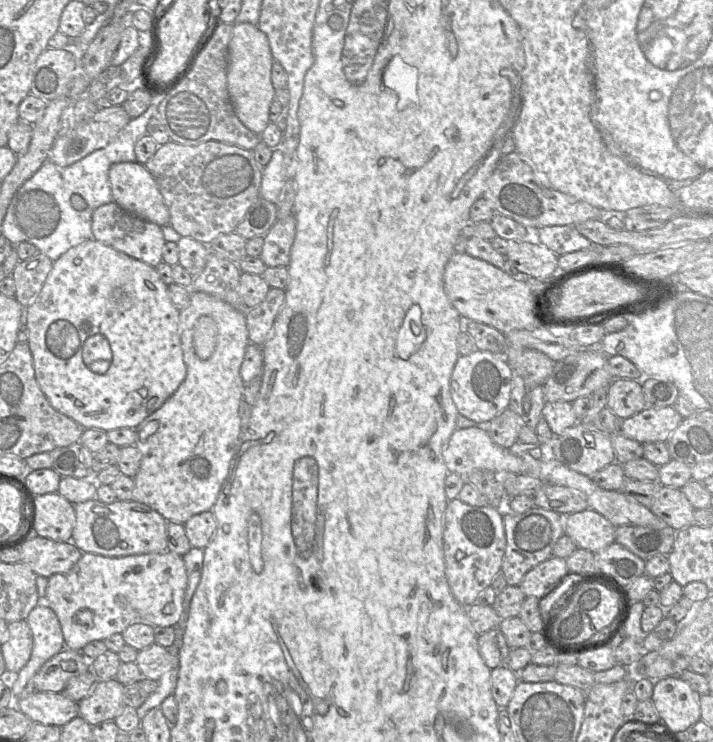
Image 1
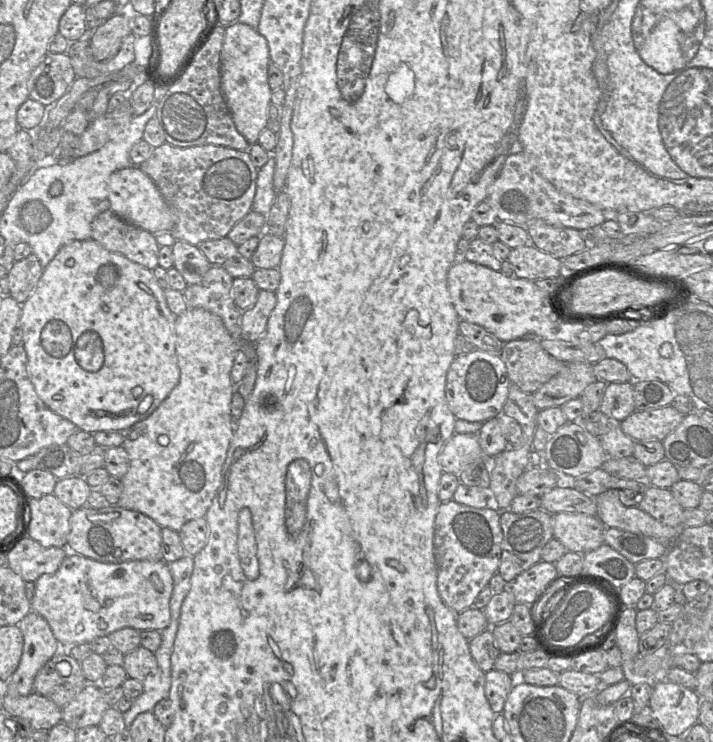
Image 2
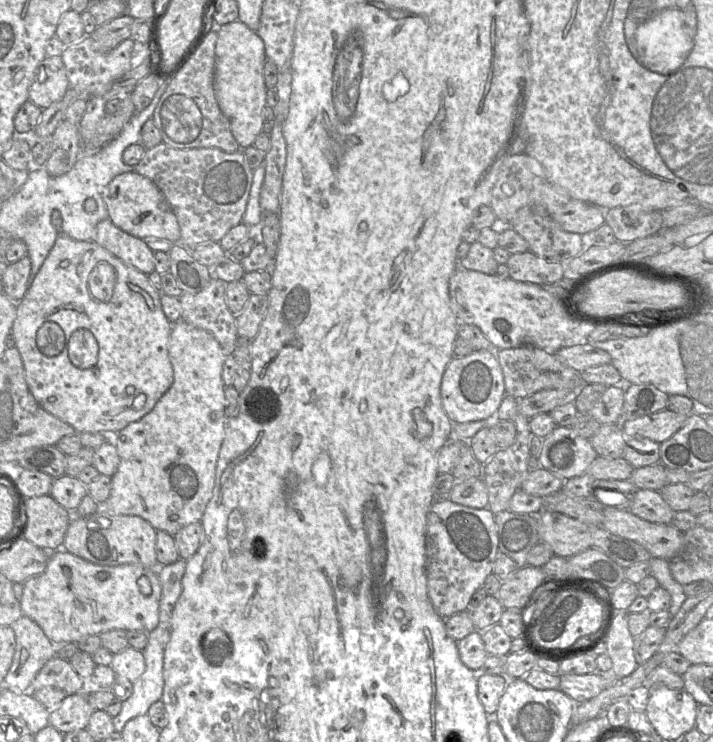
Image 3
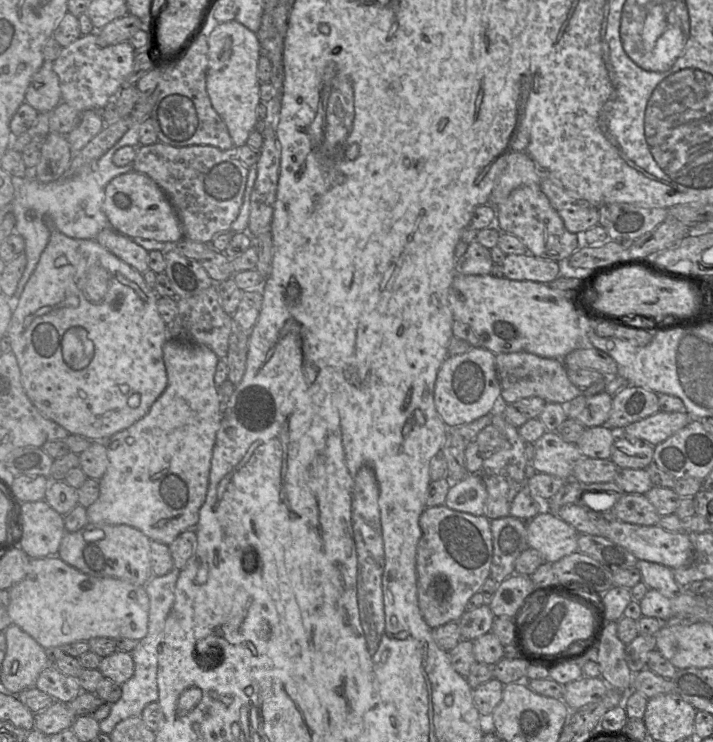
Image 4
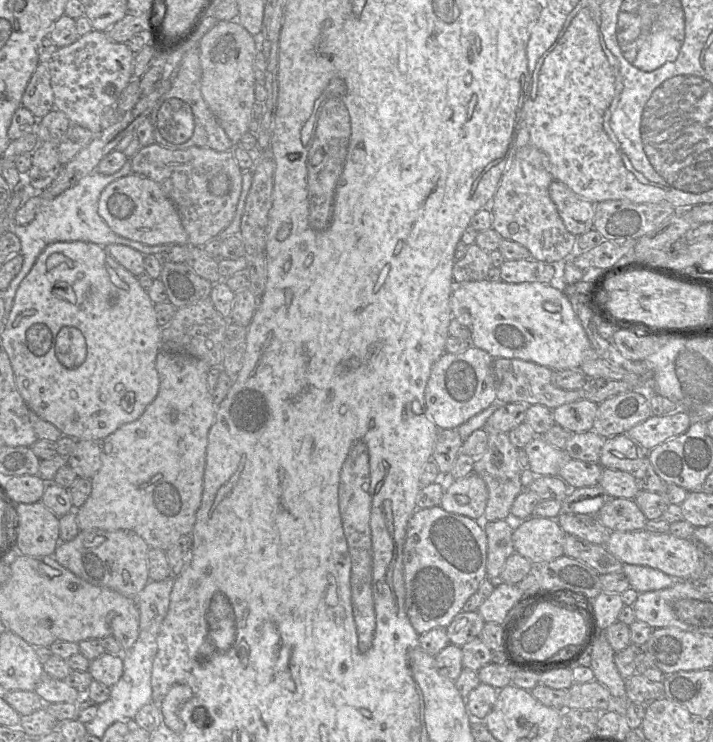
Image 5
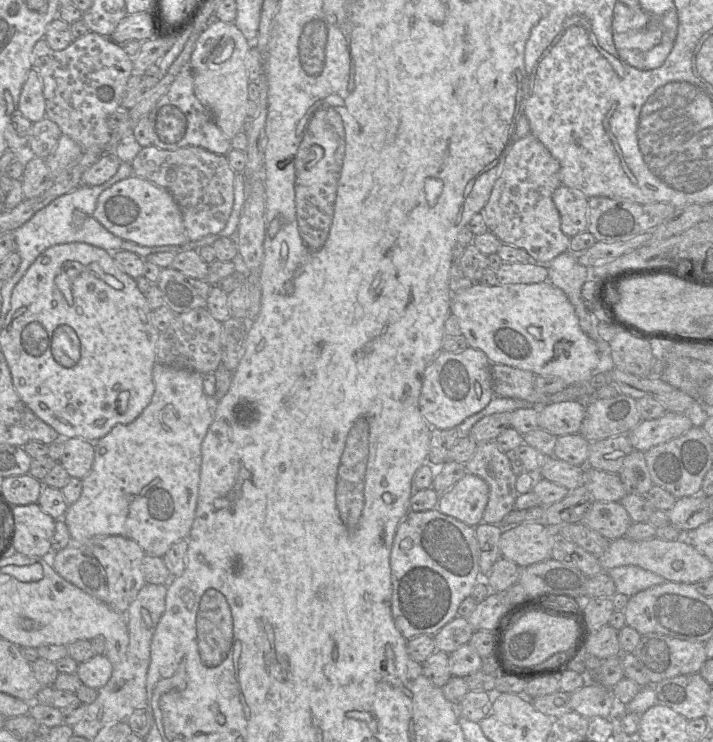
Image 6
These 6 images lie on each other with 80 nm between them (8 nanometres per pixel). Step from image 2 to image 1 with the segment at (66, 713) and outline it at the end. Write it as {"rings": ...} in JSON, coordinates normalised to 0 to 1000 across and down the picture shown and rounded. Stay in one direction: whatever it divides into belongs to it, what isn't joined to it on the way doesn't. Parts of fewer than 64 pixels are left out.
{"rings":[[[163,915],[137,918],[123,939],[109,946],[111,965],[133,978],[160,970],[174,951],[175,925]]]}

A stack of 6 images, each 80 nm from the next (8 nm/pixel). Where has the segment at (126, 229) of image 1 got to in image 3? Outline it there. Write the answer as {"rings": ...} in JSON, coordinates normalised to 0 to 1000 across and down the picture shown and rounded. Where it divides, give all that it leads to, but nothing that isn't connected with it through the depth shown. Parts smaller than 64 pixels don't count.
{"rings":[[[153,294],[137,301],[132,325],[205,371],[217,365],[217,340],[201,322],[174,313]]]}

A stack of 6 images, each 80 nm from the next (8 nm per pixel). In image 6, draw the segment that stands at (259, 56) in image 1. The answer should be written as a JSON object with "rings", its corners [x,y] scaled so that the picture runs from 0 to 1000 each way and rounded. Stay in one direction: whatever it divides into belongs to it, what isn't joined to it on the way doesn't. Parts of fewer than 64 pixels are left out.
{"rings":[[[304,27],[281,46],[266,78],[273,128],[295,148],[304,170],[321,189],[339,177],[346,159],[351,109],[345,75],[349,66],[348,54],[328,31]]]}

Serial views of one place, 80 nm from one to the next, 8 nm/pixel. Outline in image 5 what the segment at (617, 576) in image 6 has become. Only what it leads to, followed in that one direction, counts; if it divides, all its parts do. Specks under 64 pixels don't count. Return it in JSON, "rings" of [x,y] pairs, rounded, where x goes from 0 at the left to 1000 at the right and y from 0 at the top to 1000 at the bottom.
{"rings":[[[875,760],[872,771],[881,779],[884,791],[896,799],[937,792],[948,783],[923,767],[900,761]]]}

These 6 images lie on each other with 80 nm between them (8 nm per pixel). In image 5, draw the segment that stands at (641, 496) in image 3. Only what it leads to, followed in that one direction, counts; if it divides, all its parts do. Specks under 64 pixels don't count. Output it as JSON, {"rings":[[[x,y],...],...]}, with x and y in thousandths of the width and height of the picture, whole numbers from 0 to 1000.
{"rings":[[[853,671],[835,697],[856,716],[902,714],[907,705],[891,674],[879,671]]]}

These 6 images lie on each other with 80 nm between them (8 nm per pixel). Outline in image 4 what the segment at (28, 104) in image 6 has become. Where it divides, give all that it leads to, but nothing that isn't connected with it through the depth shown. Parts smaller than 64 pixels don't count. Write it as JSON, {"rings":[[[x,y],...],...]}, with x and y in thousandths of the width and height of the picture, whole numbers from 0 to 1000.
{"rings":[[[63,82],[36,123],[35,137],[55,152],[73,151],[87,136],[83,104],[73,82]]]}

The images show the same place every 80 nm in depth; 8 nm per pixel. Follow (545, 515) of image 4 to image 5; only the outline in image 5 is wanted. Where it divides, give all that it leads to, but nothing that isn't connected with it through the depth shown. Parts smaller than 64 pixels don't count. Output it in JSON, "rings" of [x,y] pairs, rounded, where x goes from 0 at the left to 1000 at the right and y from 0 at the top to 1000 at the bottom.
{"rings":[[[741,697],[722,704],[718,729],[722,745],[757,761],[791,748],[791,722],[781,699]]]}

